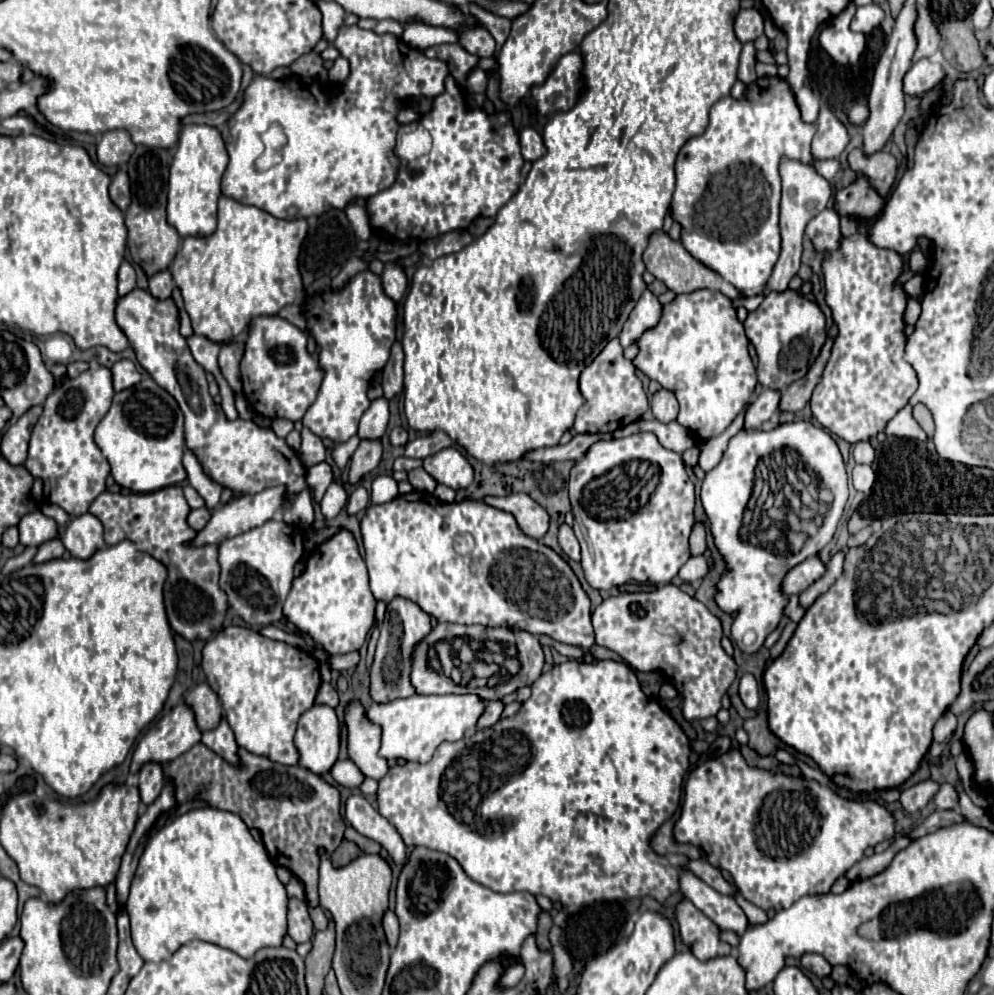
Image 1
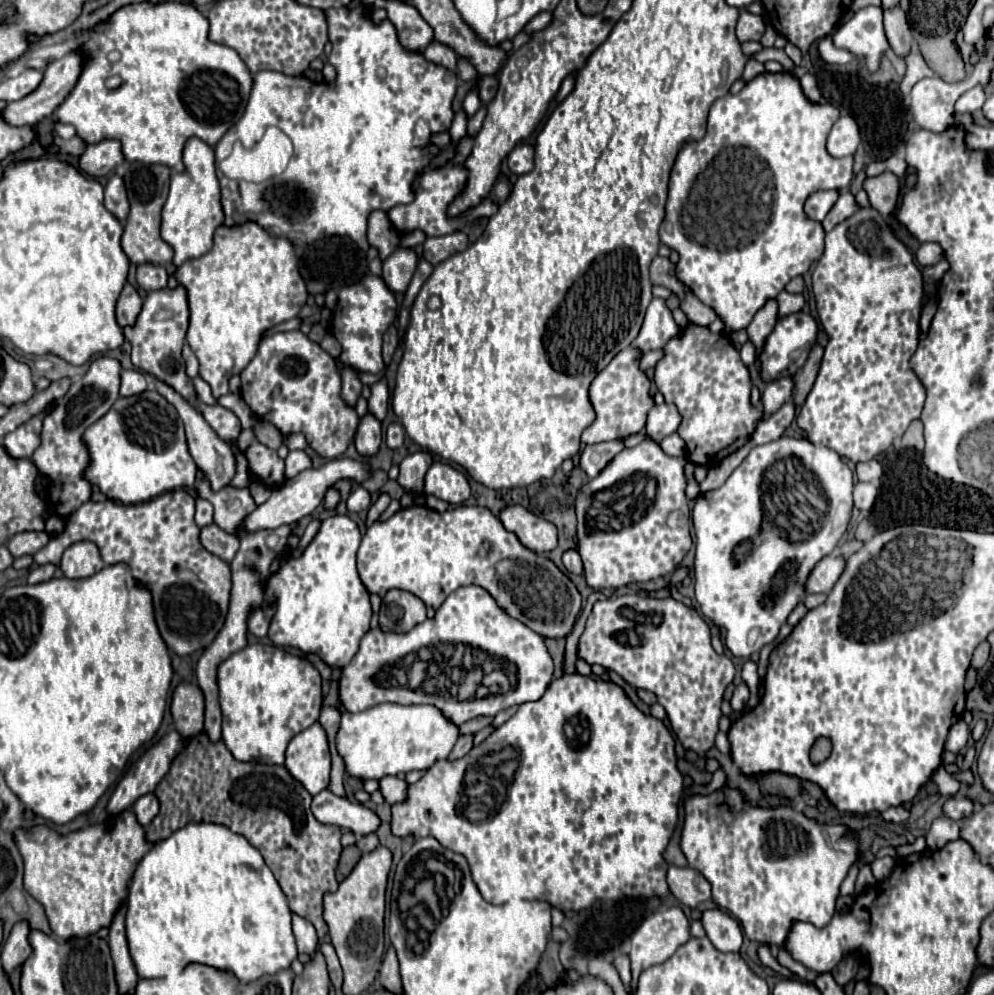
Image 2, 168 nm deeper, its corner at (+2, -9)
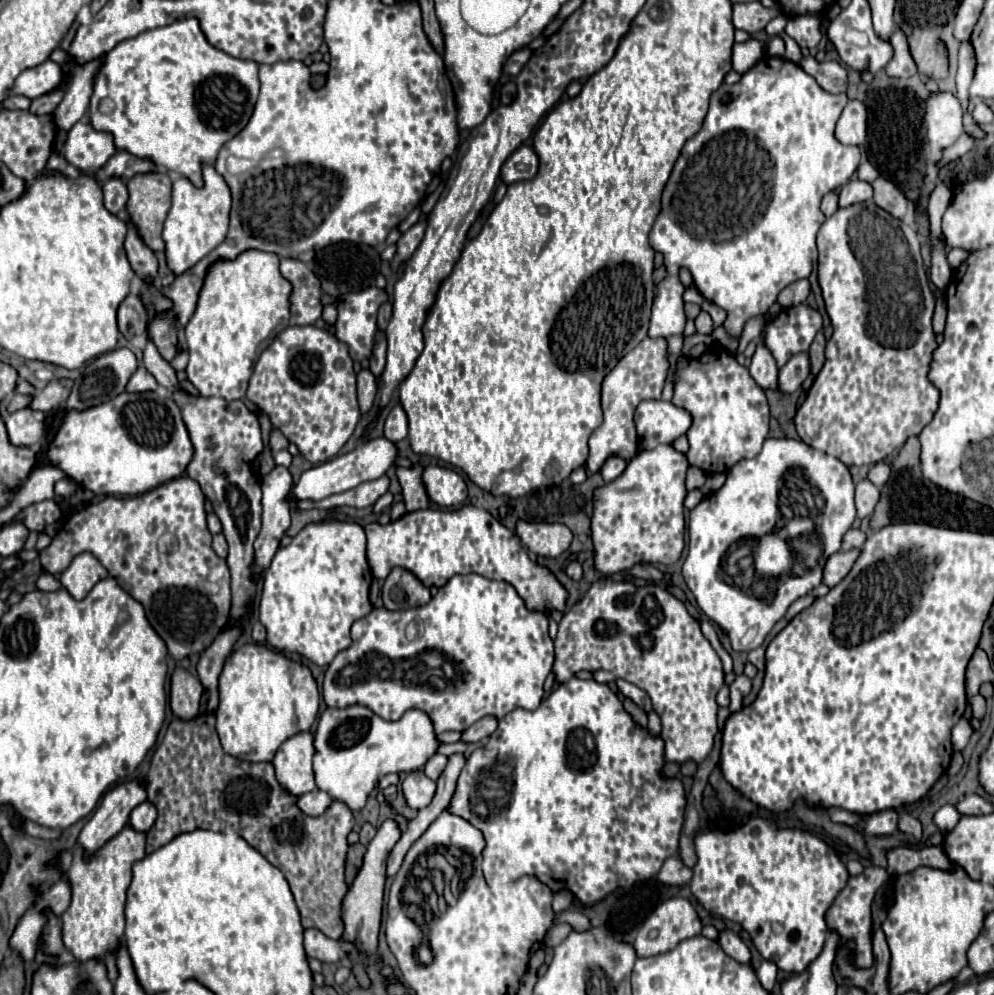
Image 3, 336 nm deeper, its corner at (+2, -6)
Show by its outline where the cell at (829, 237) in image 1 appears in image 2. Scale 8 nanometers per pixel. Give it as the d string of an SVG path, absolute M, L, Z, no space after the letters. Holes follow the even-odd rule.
M844 191L844 193L838 197L836 205L834 205L834 207L830 209L830 213L826 215L826 219L822 221L824 231L834 229L834 225L838 225L838 223L842 223L844 219L848 219L856 209L858 209L856 197L854 197L850 191Z

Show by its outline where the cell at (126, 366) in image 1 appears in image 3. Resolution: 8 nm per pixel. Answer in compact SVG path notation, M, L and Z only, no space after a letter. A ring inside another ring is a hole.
M138 366L138 370L130 376L128 380L128 386L126 386L126 392L148 392L148 390L154 390L158 384L156 380L152 378L152 374L144 368L144 366Z

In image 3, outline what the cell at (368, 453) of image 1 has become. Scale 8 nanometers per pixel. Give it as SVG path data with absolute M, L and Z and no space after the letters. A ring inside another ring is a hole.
M362 370L358 374L358 404L360 404L362 414L372 410L372 404L376 400L376 392L378 392L376 378L372 376L370 370Z

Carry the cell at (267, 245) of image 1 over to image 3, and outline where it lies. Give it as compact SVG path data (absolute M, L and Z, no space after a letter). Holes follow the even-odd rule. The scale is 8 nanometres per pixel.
M244 250L234 260L216 260L206 268L196 312L184 328L190 352L186 374L202 396L244 398L256 358L290 324L290 296L292 284L282 276L274 252Z

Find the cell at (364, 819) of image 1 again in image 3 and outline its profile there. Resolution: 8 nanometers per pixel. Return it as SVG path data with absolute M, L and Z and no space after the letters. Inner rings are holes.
M312 790L308 794L302 794L298 798L298 804L300 804L300 810L308 816L322 816L330 808L332 798L324 790Z

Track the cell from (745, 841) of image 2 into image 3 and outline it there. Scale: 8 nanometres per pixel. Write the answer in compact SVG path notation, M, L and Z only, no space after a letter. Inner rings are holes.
M752 818L748 820L748 824L736 828L736 830L704 830L700 832L696 838L694 838L694 846L696 846L696 856L698 856L698 862L694 866L694 878L690 882L690 890L692 894L700 900L700 904L710 912L710 914L716 914L716 916L722 916L726 920L732 920L732 922L738 922L752 938L754 946L758 948L758 952L762 954L762 958L766 960L772 960L780 970L784 972L802 972L820 952L822 952L822 946L824 946L824 940L826 940L826 934L828 934L828 924L826 924L826 912L830 910L832 902L836 900L836 896L844 890L844 886L848 884L848 870L844 864L840 864L840 858L834 854L834 850L820 838L812 836L810 832L804 832L804 830L798 830L798 828L776 828L776 824L772 820L766 820L766 818Z

